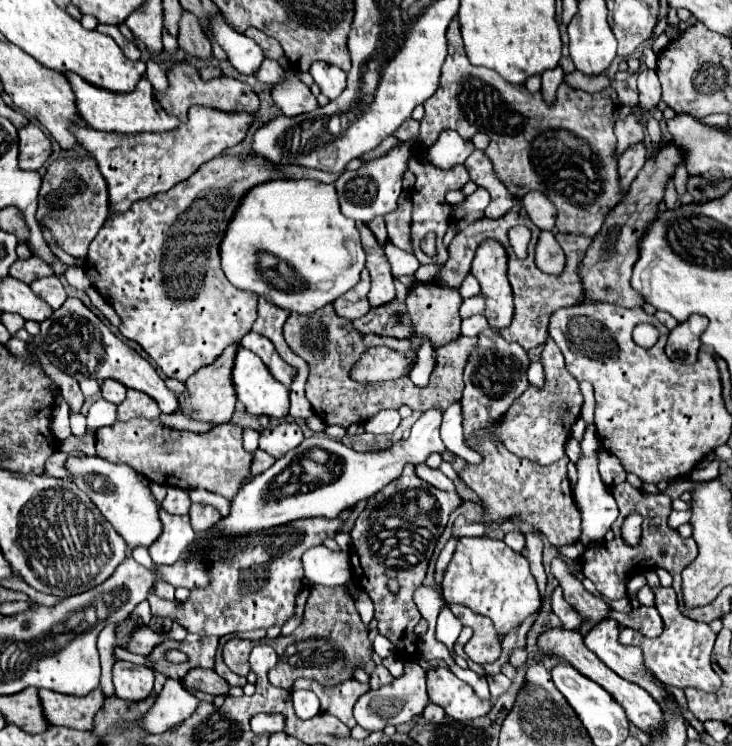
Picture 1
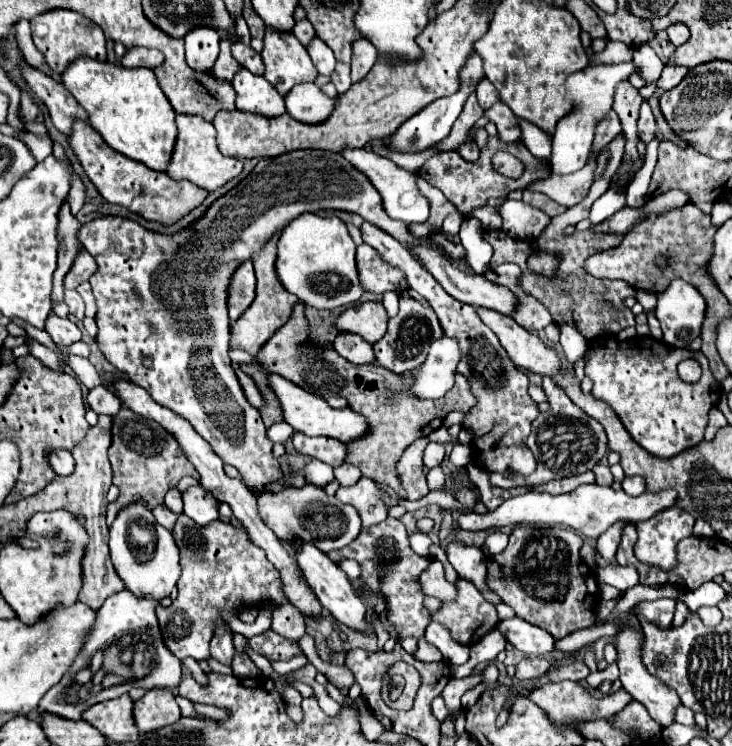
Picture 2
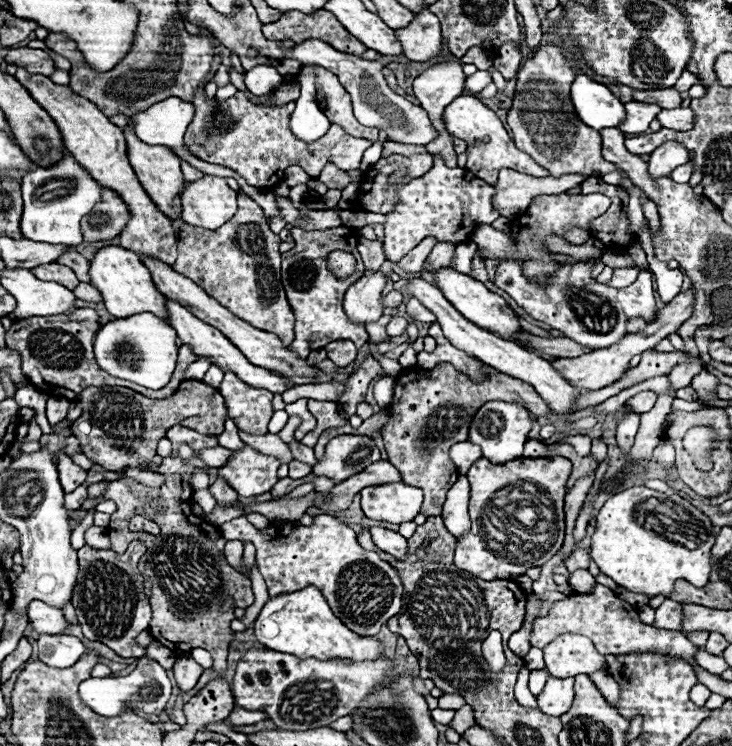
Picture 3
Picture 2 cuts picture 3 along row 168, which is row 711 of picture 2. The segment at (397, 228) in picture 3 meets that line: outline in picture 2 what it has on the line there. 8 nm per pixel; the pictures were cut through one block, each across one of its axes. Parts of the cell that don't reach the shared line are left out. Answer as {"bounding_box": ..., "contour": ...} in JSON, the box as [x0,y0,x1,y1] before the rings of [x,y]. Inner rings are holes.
{"bounding_box":[430,696,456,722],"contour":[[[436,696],[436,698],[432,700],[432,704],[430,704],[430,710],[432,710],[432,716],[434,716],[438,722],[442,722],[442,720],[448,720],[450,716],[452,716],[452,718],[456,718],[456,712],[452,714],[452,712],[446,708],[446,704],[444,704],[442,696]]]}

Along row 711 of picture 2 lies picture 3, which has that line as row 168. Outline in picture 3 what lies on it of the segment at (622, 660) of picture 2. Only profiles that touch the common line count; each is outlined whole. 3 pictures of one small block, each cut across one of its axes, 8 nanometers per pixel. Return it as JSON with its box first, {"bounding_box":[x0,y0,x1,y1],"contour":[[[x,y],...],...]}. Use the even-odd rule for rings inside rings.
{"bounding_box":[648,142,690,178],"contour":[[[664,142],[658,146],[648,160],[648,174],[650,178],[666,178],[678,166],[684,166],[690,160],[688,150],[678,142]]]}

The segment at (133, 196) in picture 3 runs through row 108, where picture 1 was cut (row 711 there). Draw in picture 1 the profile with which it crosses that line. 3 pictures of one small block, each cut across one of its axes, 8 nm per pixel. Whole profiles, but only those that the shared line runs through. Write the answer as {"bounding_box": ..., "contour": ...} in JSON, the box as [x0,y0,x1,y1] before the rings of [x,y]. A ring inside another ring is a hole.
{"bounding_box":[40,688,104,730],"contour":[[[100,688],[88,696],[66,696],[50,690],[40,690],[40,700],[46,712],[46,720],[52,726],[66,726],[76,730],[94,728],[94,716],[104,704]]]}

